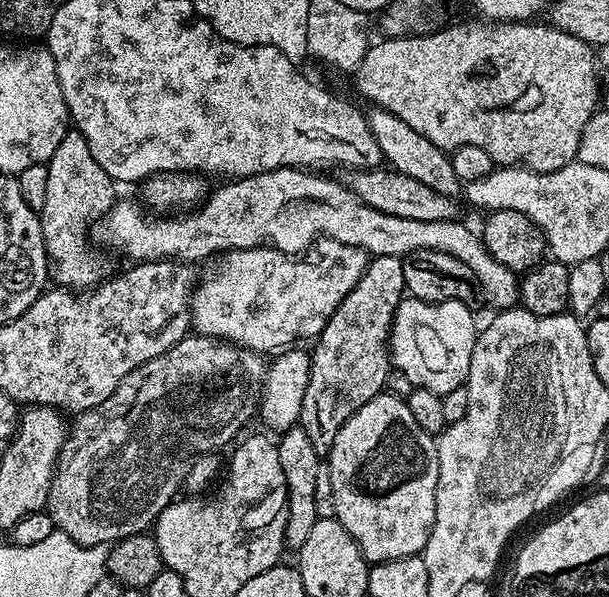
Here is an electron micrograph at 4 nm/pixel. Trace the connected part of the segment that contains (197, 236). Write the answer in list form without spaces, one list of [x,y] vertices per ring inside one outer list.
[[[290,167],[238,177],[222,184],[225,185],[222,189],[214,193],[212,190],[204,201],[184,215],[154,215],[136,200],[118,200],[103,218],[105,241],[123,256],[130,257],[133,263],[166,259],[198,263],[204,257],[212,258],[231,249],[253,249],[257,245],[301,255],[316,237],[354,245],[373,257],[404,259],[415,251],[443,251],[443,255],[455,255],[459,263],[467,263],[467,267],[475,271],[481,296],[494,305],[494,310],[512,309],[518,304],[518,274],[503,267],[503,263],[487,251],[484,240],[464,225],[464,220],[433,223],[385,215],[383,211],[375,211],[375,207],[360,201],[338,180],[335,182],[329,177],[317,176],[321,175],[300,167]]]

